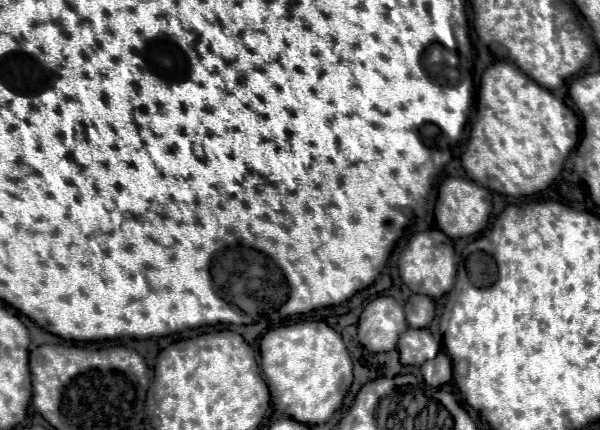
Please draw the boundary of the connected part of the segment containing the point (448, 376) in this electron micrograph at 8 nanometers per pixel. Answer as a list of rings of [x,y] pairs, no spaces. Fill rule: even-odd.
[[[440,352],[434,360],[428,360],[422,364],[422,376],[430,386],[442,386],[452,380],[452,364],[450,358]]]

